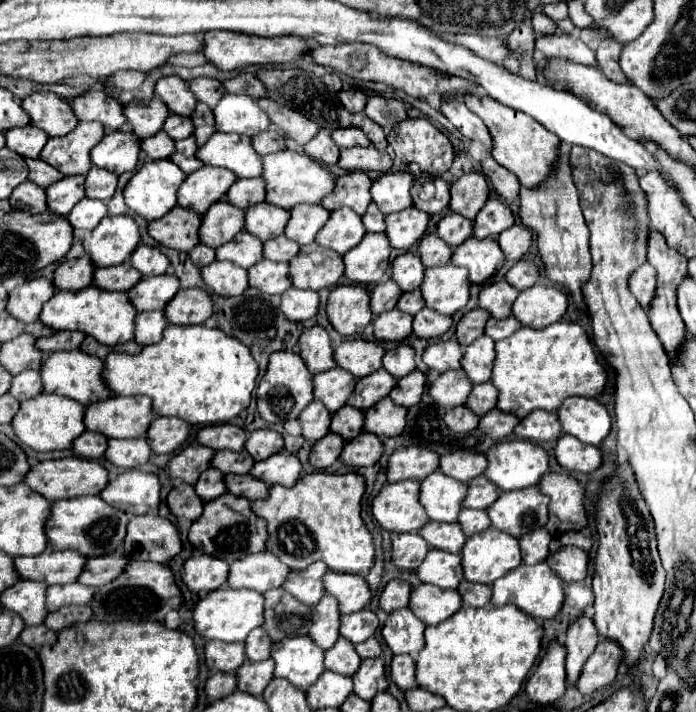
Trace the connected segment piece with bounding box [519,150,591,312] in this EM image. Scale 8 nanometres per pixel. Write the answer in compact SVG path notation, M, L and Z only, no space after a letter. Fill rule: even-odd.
M559 150L559 160L555 162L555 172L541 184L539 188L521 188L519 194L519 214L525 226L529 226L537 234L539 254L545 262L549 280L567 286L575 298L579 310L585 312L581 284L589 278L591 272L591 254L589 254L589 228L583 220L579 206L579 192L575 188L569 154Z

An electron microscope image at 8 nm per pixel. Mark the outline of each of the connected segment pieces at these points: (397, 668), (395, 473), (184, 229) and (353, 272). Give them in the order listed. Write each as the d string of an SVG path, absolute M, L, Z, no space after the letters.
M409 654L393 656L393 662L391 662L391 680L397 682L397 686L401 690L417 688L419 682L415 680L415 658L409 656Z
M409 446L403 450L395 450L389 458L387 466L387 480L401 482L401 480L423 480L439 468L439 454L429 452L427 448Z
M175 206L163 218L149 224L149 234L167 248L189 252L199 244L199 224L201 216L197 212Z
M365 234L361 244L343 254L345 278L353 284L379 284L391 264L391 244L385 234Z

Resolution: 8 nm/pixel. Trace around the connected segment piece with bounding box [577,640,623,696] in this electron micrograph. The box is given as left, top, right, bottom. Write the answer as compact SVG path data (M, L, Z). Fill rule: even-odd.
M601 640L577 680L579 692L589 696L597 688L611 684L617 676L617 668L619 668L621 658L623 658L623 652L621 652L619 644L615 644L611 640Z

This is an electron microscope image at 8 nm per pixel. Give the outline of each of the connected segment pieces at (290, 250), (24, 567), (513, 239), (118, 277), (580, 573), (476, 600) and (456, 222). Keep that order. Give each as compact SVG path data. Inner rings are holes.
M277 236L275 240L267 240L263 244L265 248L265 258L273 260L273 262L289 262L293 256L297 256L299 252L299 244L295 244L293 240L287 240L287 236Z
M45 550L39 556L15 558L17 572L23 580L37 580L45 584L69 584L79 578L87 556L75 550Z
M511 226L505 232L499 234L499 246L505 252L505 258L509 262L517 262L527 254L531 242L533 242L533 232L525 226Z
M123 262L119 266L111 266L111 268L97 268L95 270L95 286L99 288L107 288L107 290L119 290L119 292L127 292L129 288L133 288L137 282L141 280L141 274L129 264Z
M575 546L561 548L549 560L549 566L561 576L563 582L581 582L589 572L589 554Z
M463 580L457 590L463 596L463 604L465 606L479 608L479 606L485 606L491 600L491 586L483 586L483 584L475 584L475 582Z
M449 212L437 226L437 234L451 246L457 248L471 236L471 224L473 220L467 220L459 216L457 212Z

